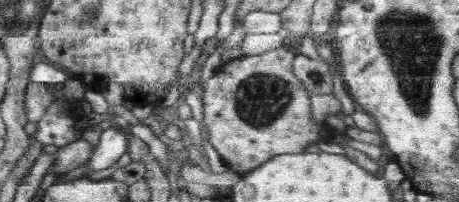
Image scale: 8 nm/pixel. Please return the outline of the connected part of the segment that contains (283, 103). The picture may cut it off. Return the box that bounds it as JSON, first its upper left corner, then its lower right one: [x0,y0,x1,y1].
[202,47,338,175]

